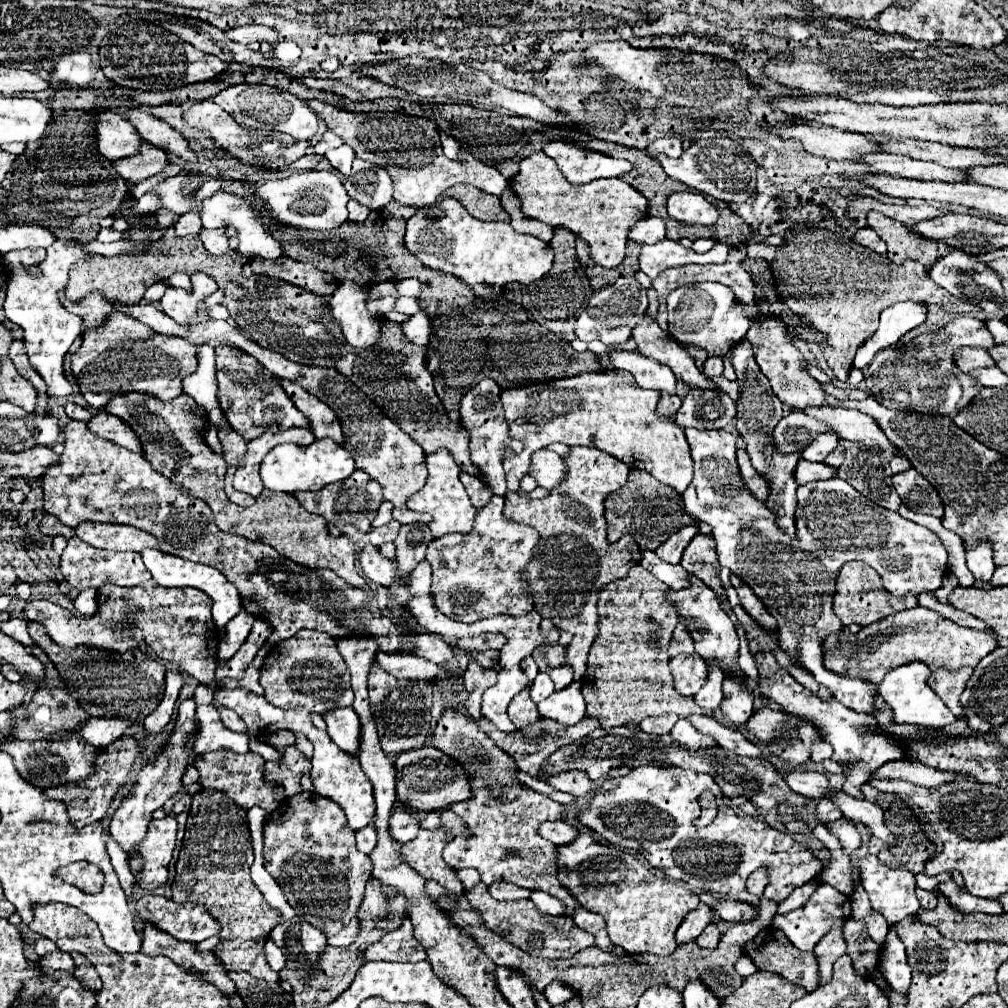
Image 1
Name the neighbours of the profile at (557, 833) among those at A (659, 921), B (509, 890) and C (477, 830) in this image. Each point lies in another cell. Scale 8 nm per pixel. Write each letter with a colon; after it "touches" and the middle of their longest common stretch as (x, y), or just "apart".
A: touches (572, 841)
B: apart
C: touches (543, 836)

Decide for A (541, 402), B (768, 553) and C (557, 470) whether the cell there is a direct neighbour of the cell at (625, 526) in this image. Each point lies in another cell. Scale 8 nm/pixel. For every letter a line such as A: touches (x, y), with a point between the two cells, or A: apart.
A: touches (656, 479)
B: touches (686, 509)
C: apart

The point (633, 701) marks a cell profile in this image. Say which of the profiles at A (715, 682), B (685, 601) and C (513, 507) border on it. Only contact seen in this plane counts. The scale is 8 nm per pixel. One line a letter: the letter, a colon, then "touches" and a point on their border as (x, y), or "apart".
A: touches (700, 706)
B: touches (674, 605)
C: touches (589, 648)

